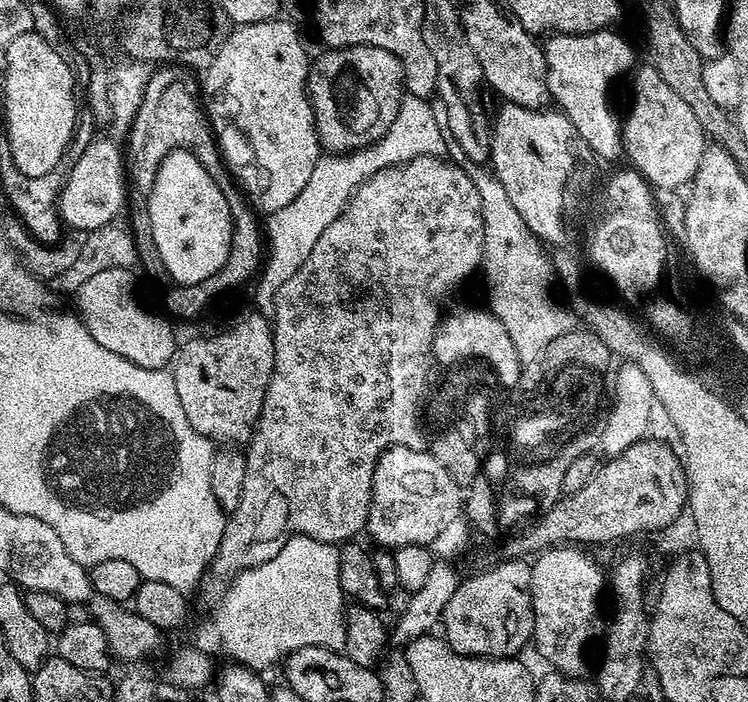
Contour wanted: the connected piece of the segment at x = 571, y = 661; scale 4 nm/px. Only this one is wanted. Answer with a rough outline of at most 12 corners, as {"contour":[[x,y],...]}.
{"contour":[[576,546],[531,561],[532,640],[579,677],[606,576]]}

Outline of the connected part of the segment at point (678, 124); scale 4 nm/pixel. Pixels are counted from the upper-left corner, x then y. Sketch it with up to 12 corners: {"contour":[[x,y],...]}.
{"contour":[[655,66],[637,67],[622,148],[653,189],[695,177],[706,133]]}

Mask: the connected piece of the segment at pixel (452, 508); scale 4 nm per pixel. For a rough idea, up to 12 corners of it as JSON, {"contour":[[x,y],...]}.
{"contour":[[431,451],[381,452],[365,533],[431,545],[464,492]]}

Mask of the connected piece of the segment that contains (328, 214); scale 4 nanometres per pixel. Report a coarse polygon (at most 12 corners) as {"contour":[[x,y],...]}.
{"contour":[[423,95],[381,140],[324,154],[302,194],[266,220],[256,300],[306,262],[356,187],[446,143]]}

